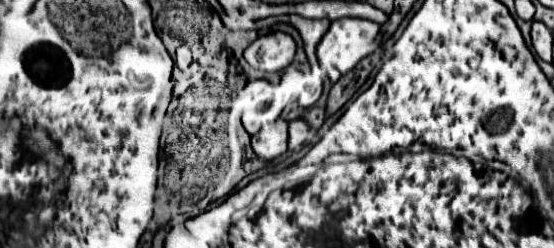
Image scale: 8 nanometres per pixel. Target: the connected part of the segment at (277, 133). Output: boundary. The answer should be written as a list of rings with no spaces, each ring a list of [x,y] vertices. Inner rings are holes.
[[[279,118],[275,124],[265,126],[259,134],[250,135],[253,152],[263,158],[279,158],[287,146],[287,122]]]

